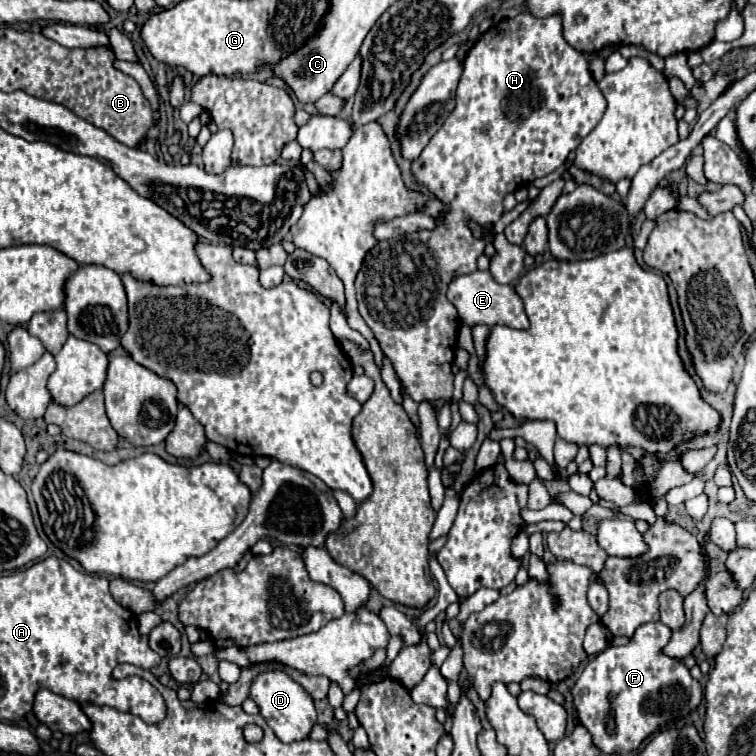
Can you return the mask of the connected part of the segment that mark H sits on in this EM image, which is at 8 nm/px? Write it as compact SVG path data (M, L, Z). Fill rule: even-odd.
M520 12L516 18L512 20L502 20L498 22L496 26L492 26L488 32L484 32L476 42L474 46L468 50L466 58L462 60L462 76L460 76L460 84L456 88L456 106L452 110L452 114L448 116L448 120L442 124L442 128L432 136L432 140L428 142L428 146L422 150L422 154L412 162L412 176L414 180L420 184L420 186L426 186L446 208L446 214L442 212L440 216L436 216L436 228L434 230L416 230L412 234L402 234L402 236L396 236L392 240L386 240L386 242L378 242L364 258L364 264L356 276L356 296L358 296L358 310L360 310L360 316L364 318L364 322L370 326L370 330L374 332L382 352L392 360L394 364L394 370L400 378L400 382L406 386L406 392L412 396L412 400L416 402L422 402L422 400L430 400L434 404L434 408L442 406L444 402L452 400L452 382L454 382L454 376L450 372L452 368L452 362L454 362L454 350L456 350L456 338L458 338L458 330L460 330L460 318L458 318L458 310L454 308L454 304L446 298L446 290L448 290L448 284L460 276L460 274L468 274L468 272L474 272L476 270L476 260L478 256L482 254L484 246L488 242L492 242L492 234L488 232L492 228L492 224L496 224L502 216L502 200L506 194L510 192L516 192L520 186L530 186L534 180L538 178L544 178L548 174L552 174L554 170L558 170L568 154L572 150L578 148L578 144L584 140L584 136L588 136L596 124L600 122L600 118L604 116L604 110L606 110L606 100L596 84L596 80L592 78L592 70L590 70L590 62L588 58L584 56L584 52L578 52L574 50L562 36L562 20L560 16L548 16L548 18L536 18L532 16L530 12ZM470 222L478 224L484 228L484 236L482 238L476 238L474 232L470 230Z

